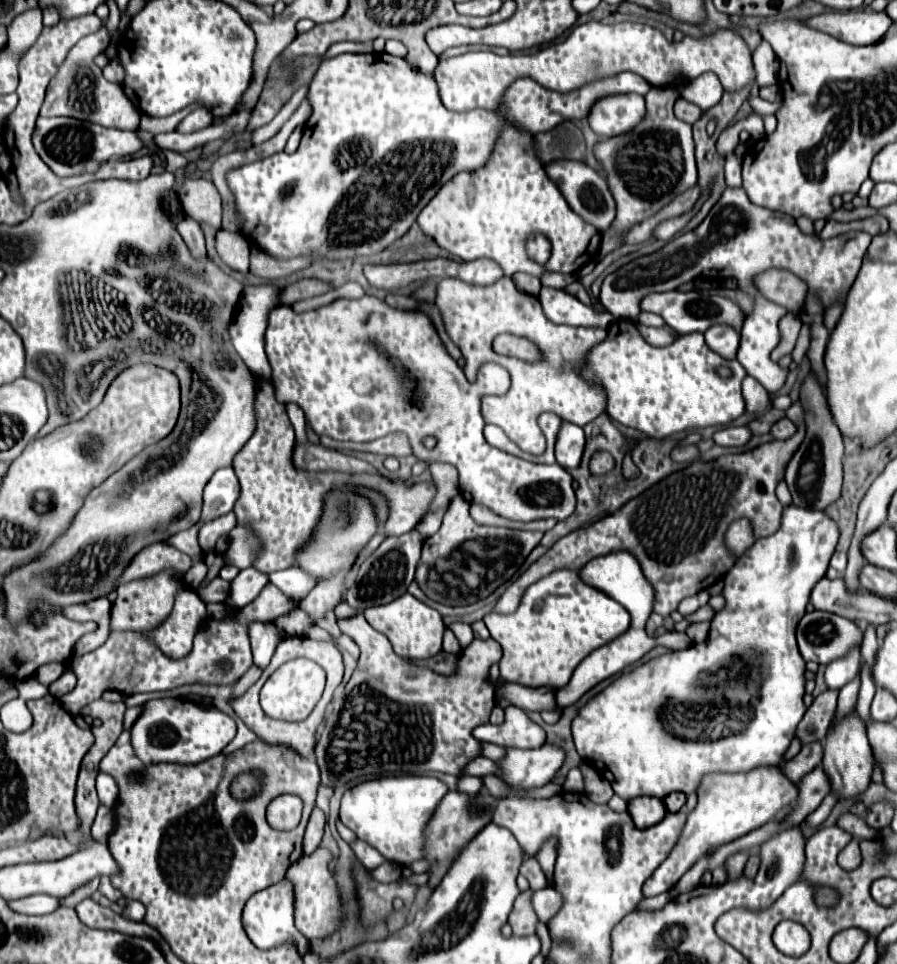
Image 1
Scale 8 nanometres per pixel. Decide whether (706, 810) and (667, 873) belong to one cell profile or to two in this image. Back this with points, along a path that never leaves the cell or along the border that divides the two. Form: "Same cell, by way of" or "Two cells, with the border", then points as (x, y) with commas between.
Same cell, by way of (675, 874)

